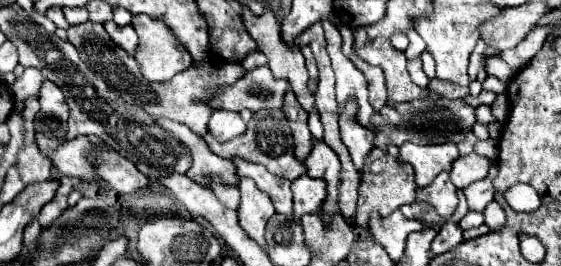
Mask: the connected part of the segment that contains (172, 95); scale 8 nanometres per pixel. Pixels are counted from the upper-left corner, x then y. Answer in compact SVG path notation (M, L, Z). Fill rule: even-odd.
M86 21L80 25L70 25L68 41L78 49L80 59L84 59L88 67L100 79L104 79L104 83L108 83L108 87L112 87L122 99L128 99L128 103L144 107L144 111L150 113L152 117L164 115L168 119L176 119L178 123L188 125L198 135L208 131L208 115L212 113L212 109L204 103L204 99L208 99L208 95L214 95L218 87L234 83L246 73L240 63L224 63L222 59L212 57L208 59L208 63L204 63L204 67L192 65L188 71L174 75L172 81L168 83L148 83L148 79L142 77L138 63L132 57L128 57L118 45L114 45L102 23Z

